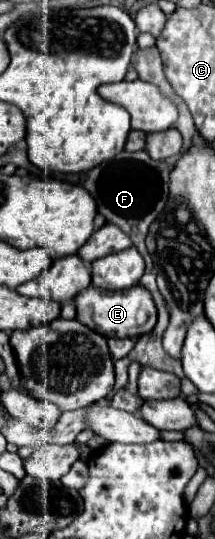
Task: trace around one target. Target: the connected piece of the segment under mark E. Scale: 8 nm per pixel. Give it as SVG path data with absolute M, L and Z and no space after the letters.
M90 285L74 297L74 303L78 313L76 319L104 337L140 337L150 333L156 325L156 305L148 289L142 285L134 285L124 291L106 291Z

